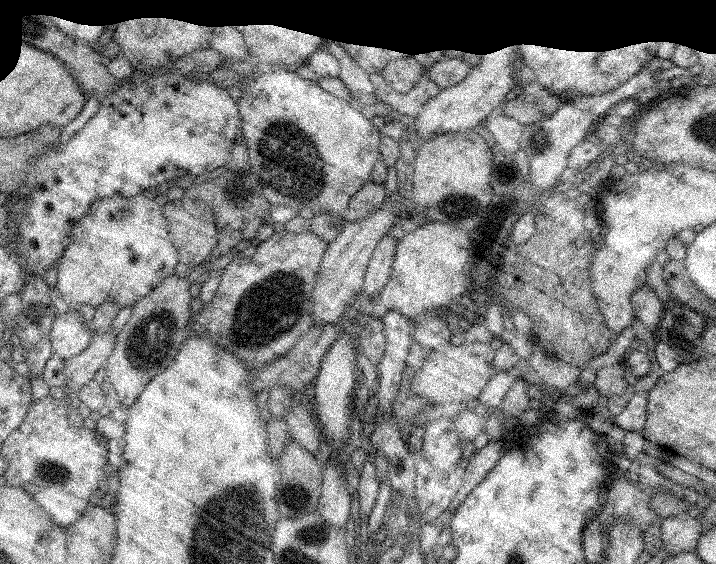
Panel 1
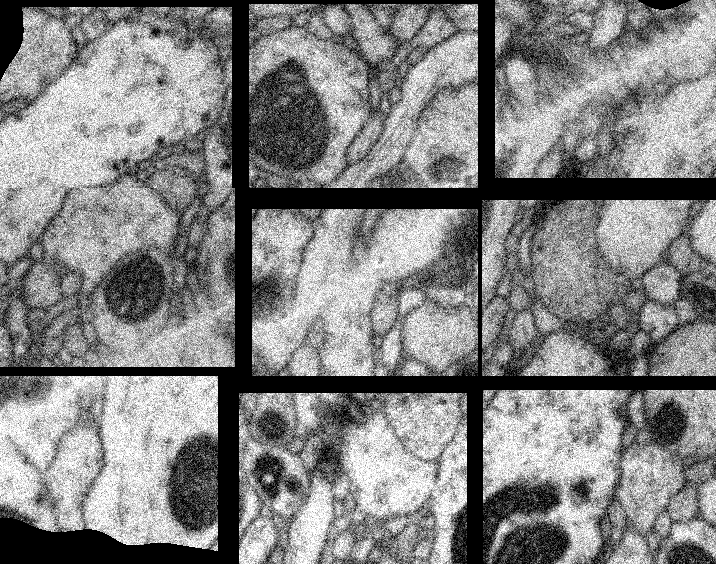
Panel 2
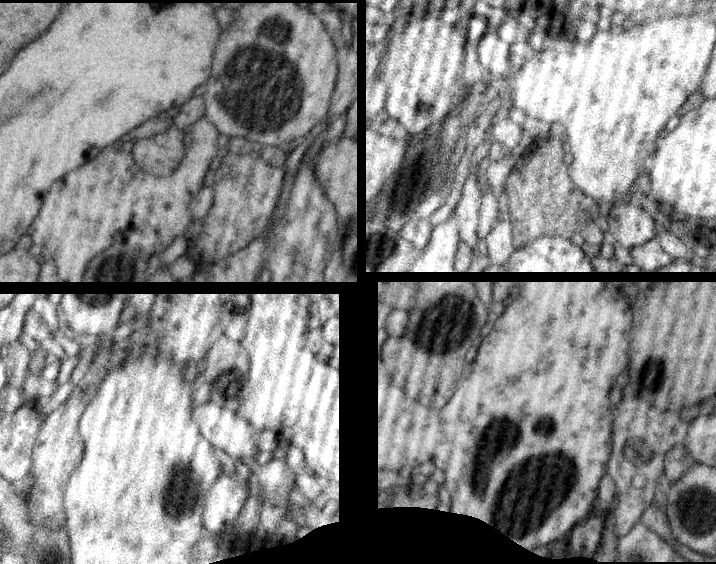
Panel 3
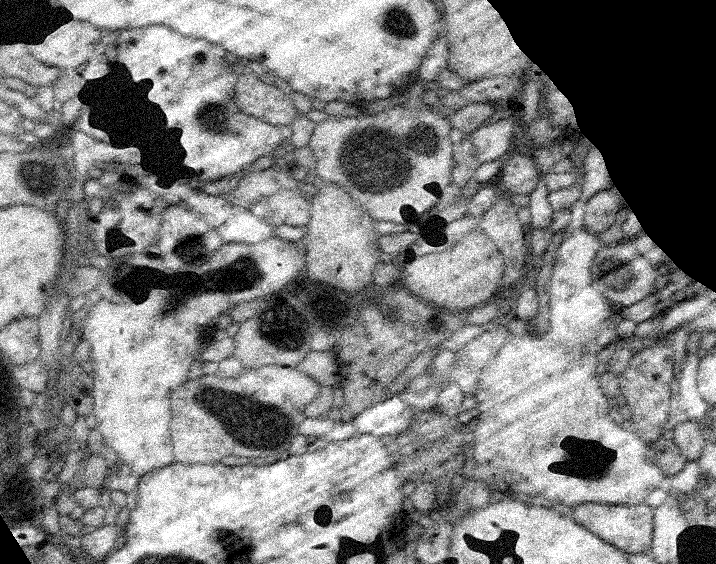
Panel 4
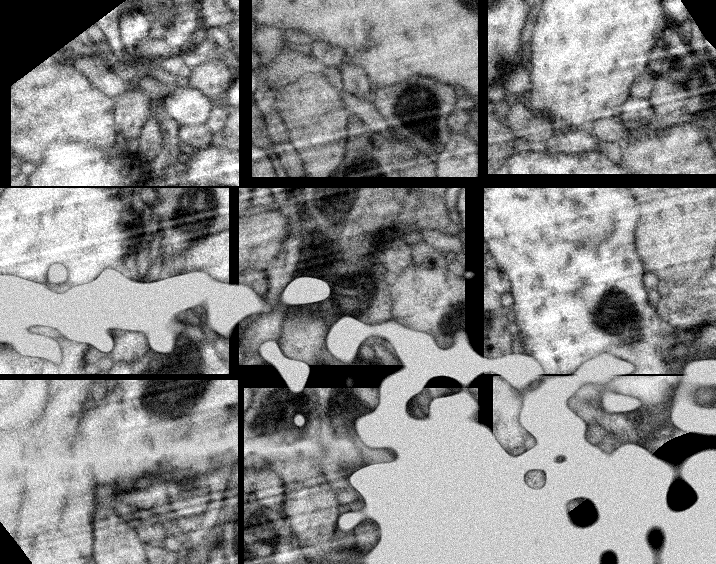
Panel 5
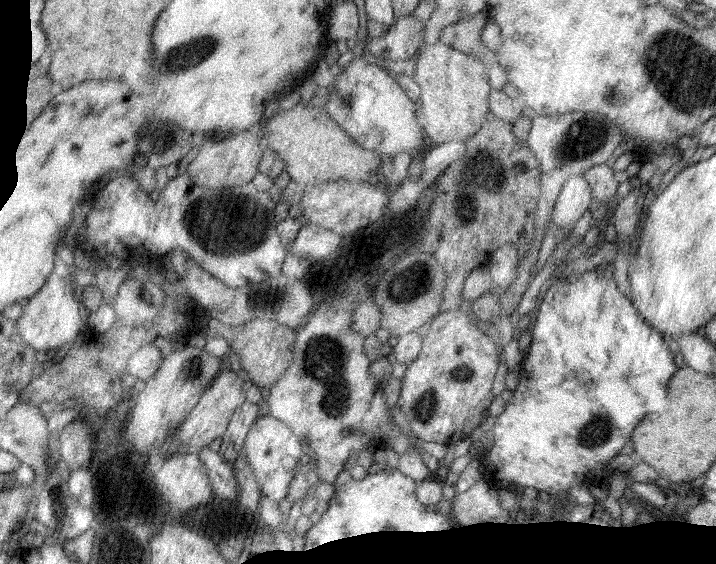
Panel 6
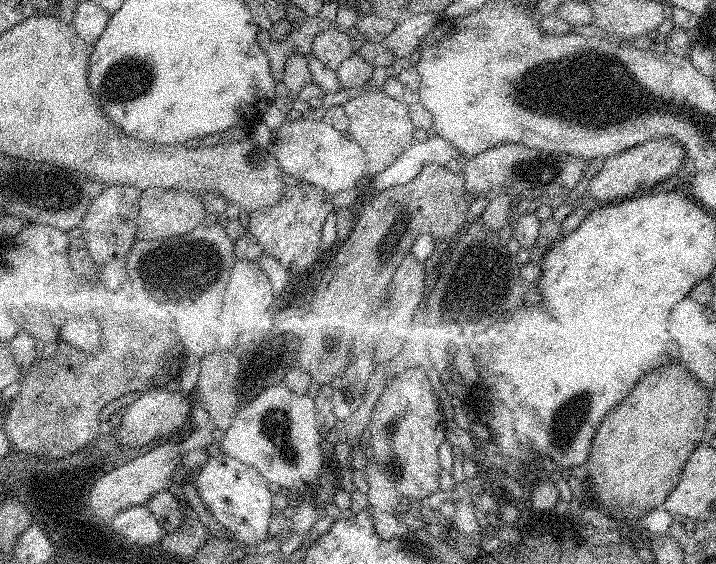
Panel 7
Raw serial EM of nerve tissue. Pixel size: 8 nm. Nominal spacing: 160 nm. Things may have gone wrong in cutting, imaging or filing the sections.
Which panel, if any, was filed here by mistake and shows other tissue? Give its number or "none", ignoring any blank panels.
none

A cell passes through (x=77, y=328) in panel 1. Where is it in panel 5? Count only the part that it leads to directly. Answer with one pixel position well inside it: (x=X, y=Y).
(x=119, y=553)

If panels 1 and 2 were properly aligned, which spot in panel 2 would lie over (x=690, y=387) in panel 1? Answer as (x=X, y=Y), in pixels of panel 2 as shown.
(x=705, y=338)

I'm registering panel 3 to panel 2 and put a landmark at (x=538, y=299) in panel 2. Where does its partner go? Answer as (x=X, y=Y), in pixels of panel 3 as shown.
(x=515, y=235)

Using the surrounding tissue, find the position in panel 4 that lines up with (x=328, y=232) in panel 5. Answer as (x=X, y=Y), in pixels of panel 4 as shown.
(x=340, y=302)

